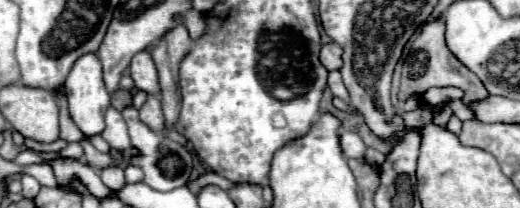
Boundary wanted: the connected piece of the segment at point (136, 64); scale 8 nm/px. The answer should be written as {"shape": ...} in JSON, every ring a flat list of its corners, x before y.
{"shape":[[140,51,138,55,134,55,134,59,130,63,130,75,132,75,138,89,152,93,152,95,160,93,158,71,156,71,156,65,154,65,152,55,148,51]]}

